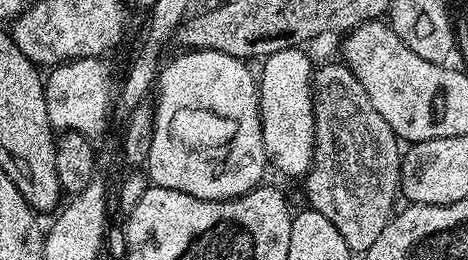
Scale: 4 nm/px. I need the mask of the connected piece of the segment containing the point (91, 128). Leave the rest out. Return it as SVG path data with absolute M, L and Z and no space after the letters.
M100 58L69 60L57 64L47 73L44 81L46 110L53 129L64 132L80 132L83 136L96 138L104 128L114 108L114 84L112 68Z

